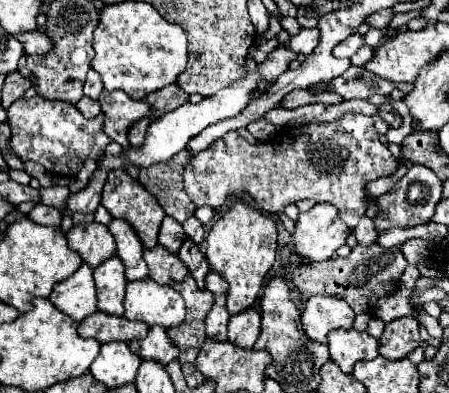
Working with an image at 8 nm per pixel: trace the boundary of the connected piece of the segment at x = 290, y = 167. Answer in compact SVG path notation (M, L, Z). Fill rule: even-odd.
M345 113L333 123L303 123L283 129L263 143L247 143L237 131L229 131L205 153L197 153L183 173L183 189L195 207L223 207L227 199L247 199L265 213L279 213L287 203L313 199L339 209L341 221L353 231L365 215L365 183L393 175L395 157L379 141L373 119L359 113Z

